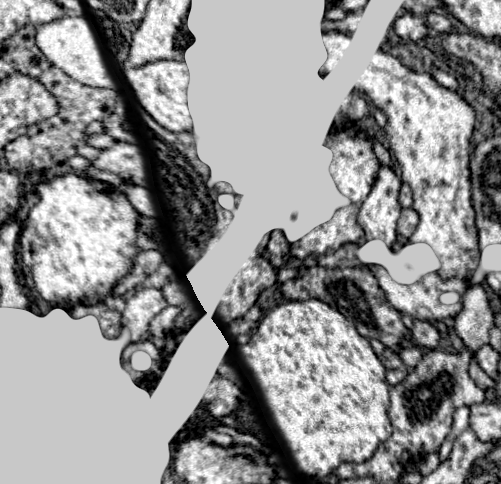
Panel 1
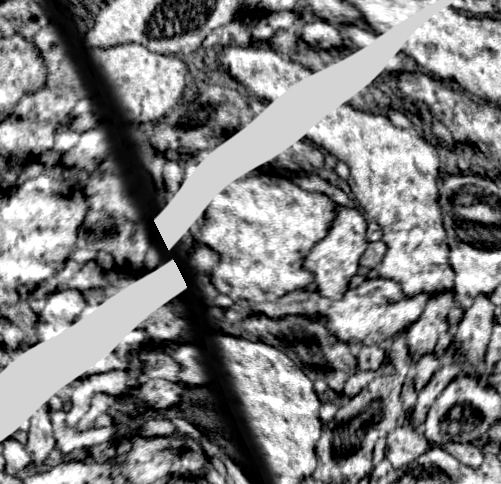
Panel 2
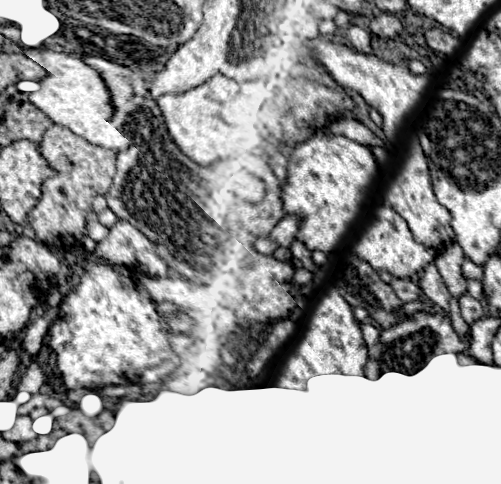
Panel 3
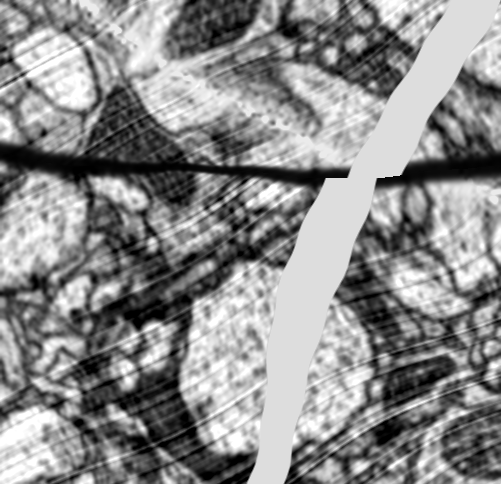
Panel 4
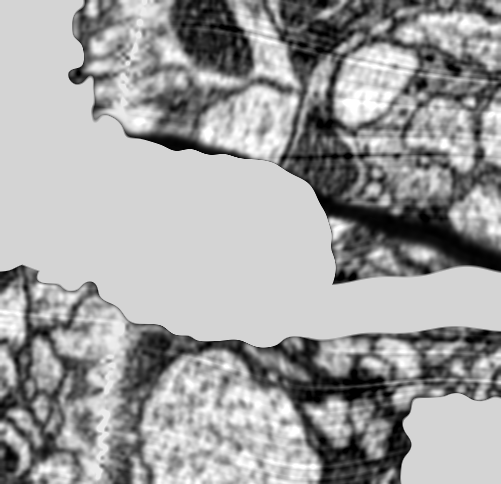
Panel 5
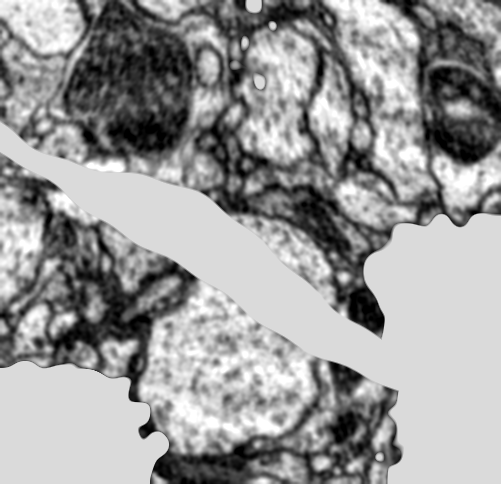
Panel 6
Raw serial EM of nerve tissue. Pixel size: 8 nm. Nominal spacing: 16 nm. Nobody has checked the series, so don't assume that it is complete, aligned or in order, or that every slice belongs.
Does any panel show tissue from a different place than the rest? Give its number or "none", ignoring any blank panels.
none

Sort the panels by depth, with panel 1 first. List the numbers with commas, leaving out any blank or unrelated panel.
1, 5, 2, 6, 4, 3

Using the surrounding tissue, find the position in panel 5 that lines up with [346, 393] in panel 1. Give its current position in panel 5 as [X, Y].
[187, 454]

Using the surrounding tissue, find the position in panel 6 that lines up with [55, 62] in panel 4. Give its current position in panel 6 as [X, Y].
[36, 12]

